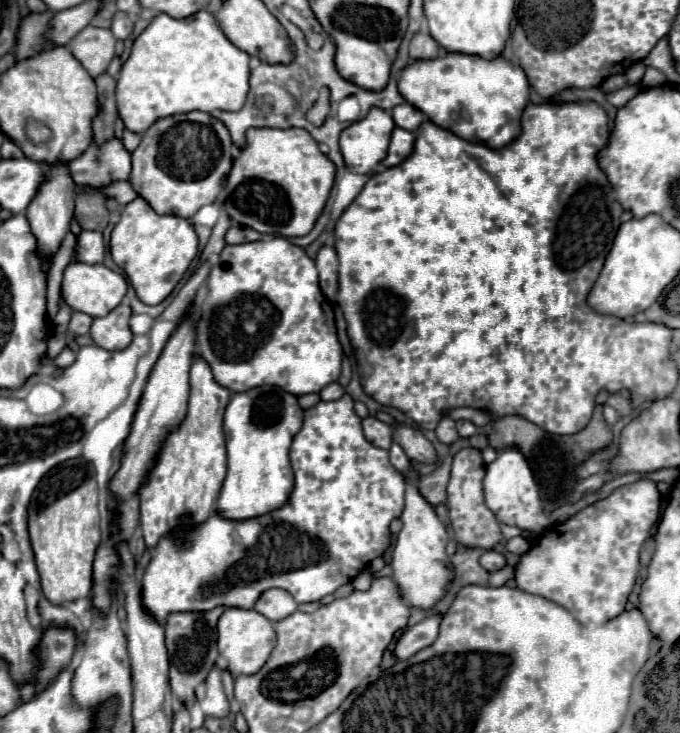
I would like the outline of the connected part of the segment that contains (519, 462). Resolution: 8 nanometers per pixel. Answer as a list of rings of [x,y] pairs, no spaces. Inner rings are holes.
[[[505,448],[497,456],[495,462],[487,464],[487,474],[483,478],[483,492],[485,492],[485,504],[487,508],[497,516],[499,522],[517,526],[521,530],[529,530],[535,534],[541,534],[551,526],[551,520],[543,514],[541,500],[539,500],[539,488],[533,480],[533,470],[529,468],[529,462],[517,448]]]

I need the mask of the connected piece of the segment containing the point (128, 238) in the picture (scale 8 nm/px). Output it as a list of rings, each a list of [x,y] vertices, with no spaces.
[[[135,198],[125,206],[119,224],[113,228],[111,258],[125,270],[127,280],[135,288],[139,300],[153,306],[163,302],[183,278],[189,264],[197,256],[197,244],[199,240],[189,220],[179,216],[159,216],[143,198]]]

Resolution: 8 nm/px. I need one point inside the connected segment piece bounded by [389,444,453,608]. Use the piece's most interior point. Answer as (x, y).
(421, 568)

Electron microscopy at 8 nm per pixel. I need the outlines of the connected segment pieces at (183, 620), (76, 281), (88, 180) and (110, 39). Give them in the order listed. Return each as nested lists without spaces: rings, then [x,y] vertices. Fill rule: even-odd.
[[[215,608],[211,612],[173,612],[169,614],[165,622],[165,644],[169,652],[169,678],[171,678],[171,690],[173,694],[185,702],[191,704],[193,692],[197,686],[207,678],[209,670],[213,668],[217,660],[217,620],[223,614],[223,608]],[[203,634],[203,636],[201,636]]]
[[[71,262],[65,268],[63,284],[61,284],[61,296],[77,312],[85,312],[93,318],[107,316],[113,308],[119,306],[119,302],[123,300],[125,294],[127,294],[127,280],[121,274],[107,268],[105,264],[93,264],[91,266],[91,264],[83,264],[83,262]]]
[[[117,136],[103,144],[91,140],[89,148],[75,158],[69,168],[77,186],[105,188],[117,180],[129,180],[131,152]]]
[[[87,26],[69,42],[67,48],[81,62],[81,66],[89,72],[89,76],[97,78],[105,74],[109,62],[115,56],[115,42],[117,40],[111,34],[111,30]]]

